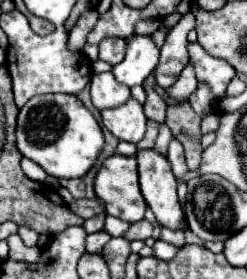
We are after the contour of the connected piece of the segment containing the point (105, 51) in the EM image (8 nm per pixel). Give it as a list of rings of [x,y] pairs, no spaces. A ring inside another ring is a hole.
[[[107,38],[99,44],[99,58],[113,64],[119,64],[127,52],[127,42],[123,38]]]

